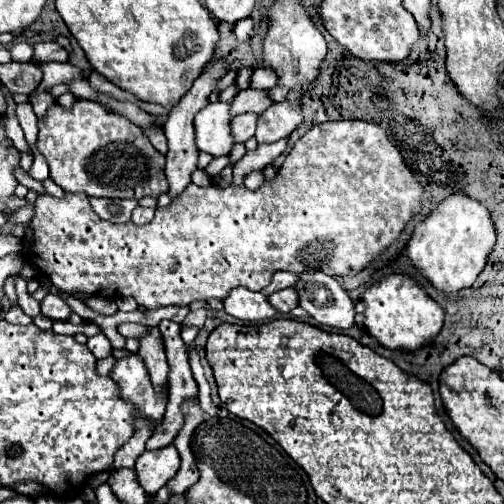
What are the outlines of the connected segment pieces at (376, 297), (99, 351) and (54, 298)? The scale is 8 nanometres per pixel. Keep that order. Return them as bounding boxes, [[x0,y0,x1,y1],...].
[[363,274,443,350],[86,333,112,359],[41,294,71,320]]

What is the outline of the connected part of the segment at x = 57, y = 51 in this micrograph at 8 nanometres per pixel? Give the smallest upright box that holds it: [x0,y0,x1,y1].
[33,42,69,62]

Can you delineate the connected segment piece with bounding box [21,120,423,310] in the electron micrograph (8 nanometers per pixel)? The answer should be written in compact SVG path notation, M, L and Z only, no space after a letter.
M337 120L337 122L323 122L323 124L315 124L303 138L299 138L295 142L295 146L291 148L289 156L285 158L283 166L279 168L277 176L273 178L273 182L265 182L257 192L249 192L245 186L227 186L227 188L215 188L215 186L207 186L207 188L199 188L195 184L189 184L185 188L185 192L175 198L167 208L157 208L155 210L155 218L149 224L137 226L133 222L127 224L109 224L107 220L101 220L93 208L89 206L89 198L85 194L67 194L63 198L55 198L49 194L41 194L37 196L35 204L33 204L33 218L31 222L25 224L25 236L23 236L23 248L21 248L21 256L27 264L35 266L35 270L49 278L53 282L55 288L59 288L61 292L67 294L91 294L91 296L103 296L103 298L123 298L123 296L133 296L137 300L139 306L147 308L147 310L155 310L155 308L165 308L165 306L189 306L195 300L209 300L209 298L219 298L223 300L229 290L237 288L237 286L245 286L249 290L261 290L271 282L271 276L275 270L287 270L293 274L299 274L303 270L323 270L329 276L353 276L357 274L361 268L365 268L377 254L381 254L405 228L405 224L411 220L411 216L415 216L419 212L421 206L421 196L423 196L423 188L419 186L419 182L413 178L411 170L407 168L403 156L399 154L399 150L393 146L393 142L387 138L385 130L373 122L365 122L365 120Z

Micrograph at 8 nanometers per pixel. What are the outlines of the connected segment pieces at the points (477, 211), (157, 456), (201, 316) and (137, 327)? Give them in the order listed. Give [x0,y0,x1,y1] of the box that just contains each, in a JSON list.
[[405,192,497,292],[135,444,179,494],[181,308,207,328],[117,323,149,339]]

